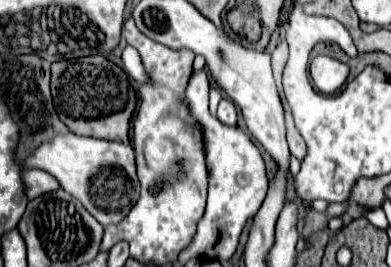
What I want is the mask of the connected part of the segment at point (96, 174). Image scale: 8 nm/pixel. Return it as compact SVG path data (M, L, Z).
M59 134L55 140L41 144L31 156L19 162L21 168L39 168L51 172L59 186L75 196L91 216L103 226L121 222L139 198L139 180L135 174L135 152L131 144L83 138L77 134Z

